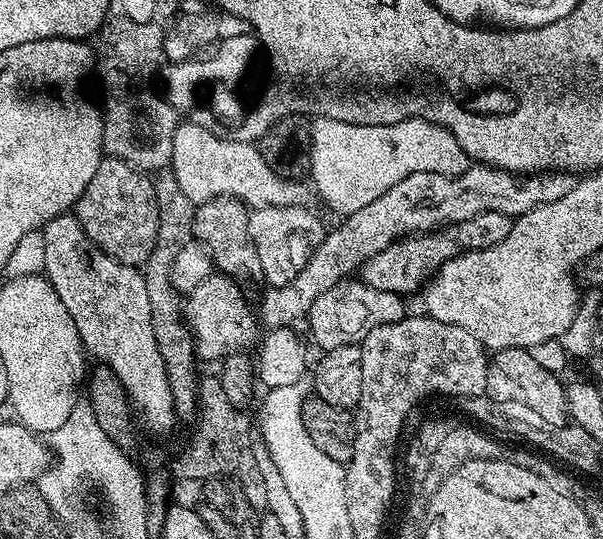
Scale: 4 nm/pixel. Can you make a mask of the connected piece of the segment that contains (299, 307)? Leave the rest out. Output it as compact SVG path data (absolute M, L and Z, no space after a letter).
M478 162L472 163L459 176L446 176L432 172L413 174L409 178L397 182L397 186L385 190L385 194L381 194L381 198L369 202L369 206L361 206L361 210L342 217L338 221L339 225L316 246L315 253L307 260L307 265L304 268L302 265L289 283L280 288L268 287L266 289L267 293L264 294L263 301L259 304L259 312L257 310L258 319L262 323L264 320L268 329L294 325L296 323L294 320L302 321L306 317L307 311L311 309L318 296L325 294L325 290L329 290L340 280L348 279L354 273L351 272L354 268L355 271L362 269L363 263L369 258L373 258L373 254L381 254L381 250L385 250L385 246L406 236L414 236L417 232L435 232L439 228L457 222L465 222L465 218L473 218L477 214L486 212L496 212L518 218L545 202L557 202L557 198L565 198L565 194L569 194L569 190L573 190L576 183L576 177L570 172L516 174L500 168L491 168L488 164Z

